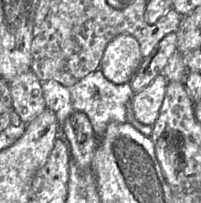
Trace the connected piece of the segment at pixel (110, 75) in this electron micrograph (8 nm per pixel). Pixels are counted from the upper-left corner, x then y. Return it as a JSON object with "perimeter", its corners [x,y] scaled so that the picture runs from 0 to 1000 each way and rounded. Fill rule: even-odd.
{"perimeter":[[[607,167],[537,212],[498,315],[498,350],[532,394],[607,419],[647,409],[711,281],[677,187]]]}

